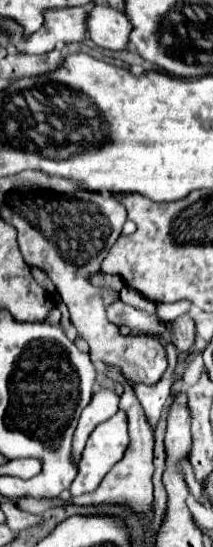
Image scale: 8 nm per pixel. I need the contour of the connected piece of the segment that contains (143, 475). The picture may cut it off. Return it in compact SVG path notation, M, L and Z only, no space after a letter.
M102 366L102 372L104 376L108 376L110 380L122 384L124 392L120 396L120 410L128 416L128 436L130 436L130 444L124 452L124 458L114 464L114 468L104 476L104 480L100 482L100 486L94 490L94 492L88 492L88 494L80 494L80 496L73 496L68 501L63 501L60 498L52 499L35 499L32 497L21 498L17 502L17 506L27 512L34 515L43 514L48 508L54 506L65 506L66 504L126 504L130 506L132 510L140 512L142 516L148 516L150 514L150 504L152 504L152 446L154 446L154 430L152 426L148 424L148 416L144 414L144 408L142 404L138 402L136 394L134 394L134 388L132 384L122 376L120 368L116 366Z

